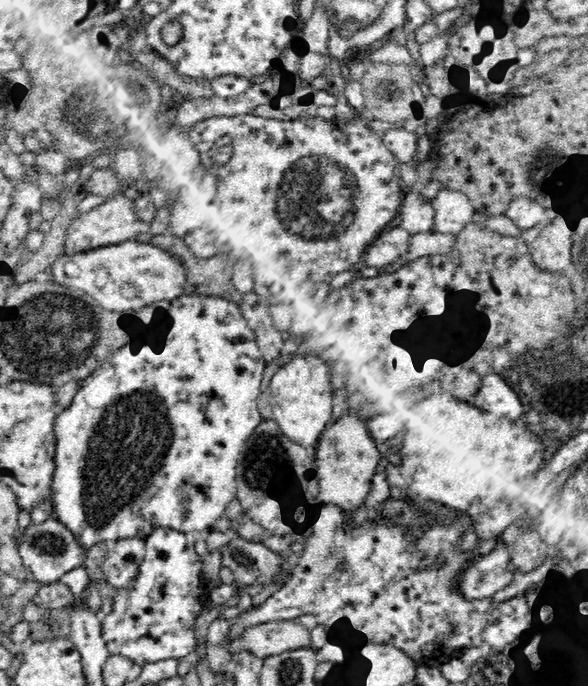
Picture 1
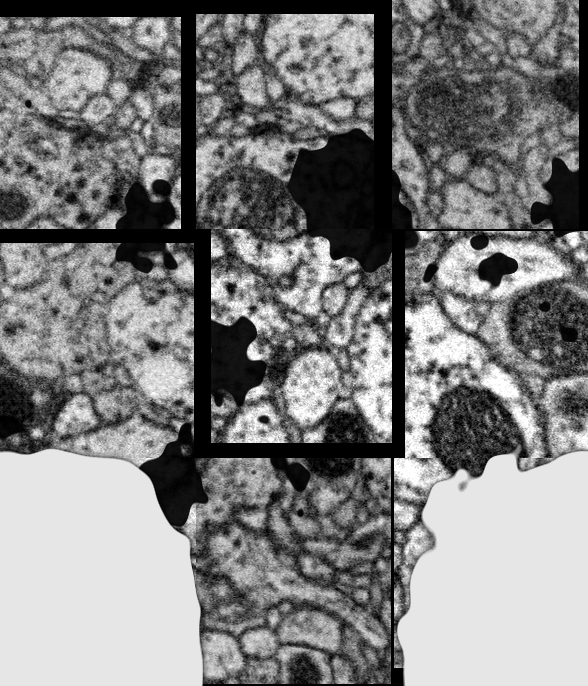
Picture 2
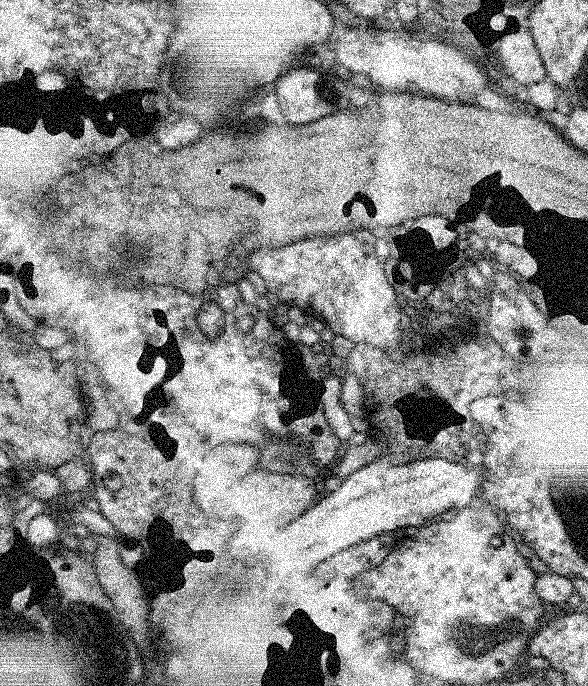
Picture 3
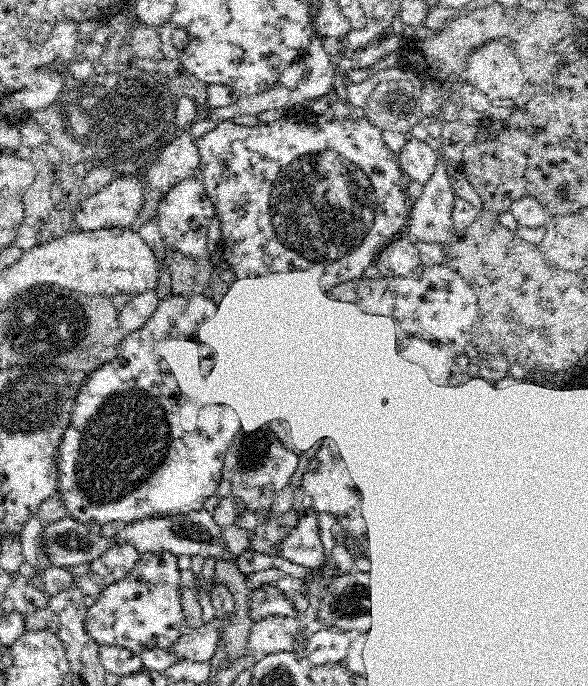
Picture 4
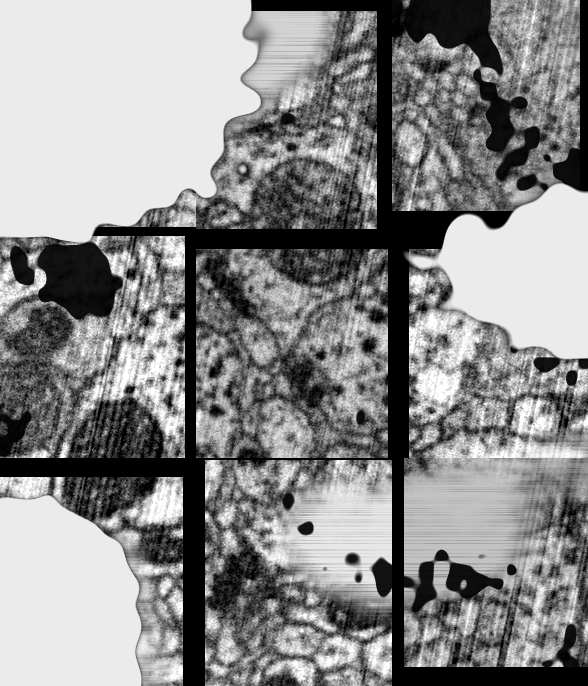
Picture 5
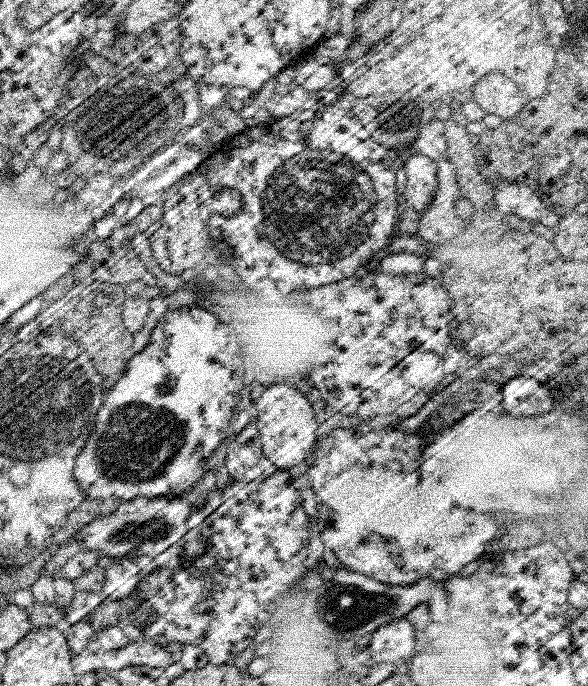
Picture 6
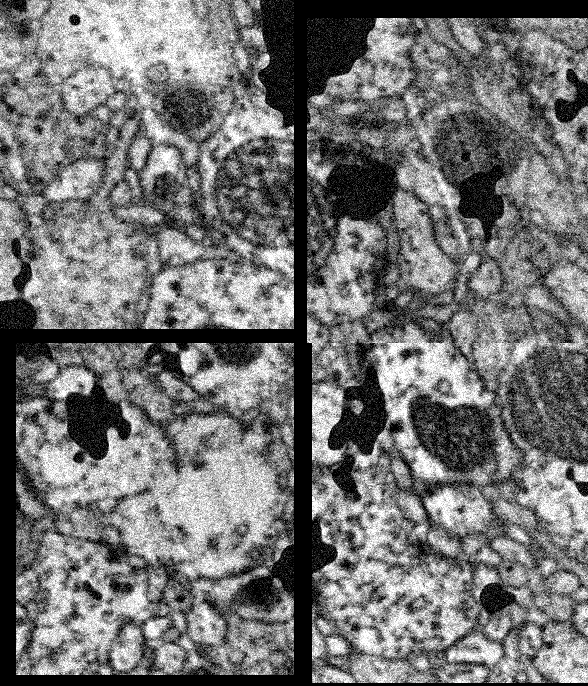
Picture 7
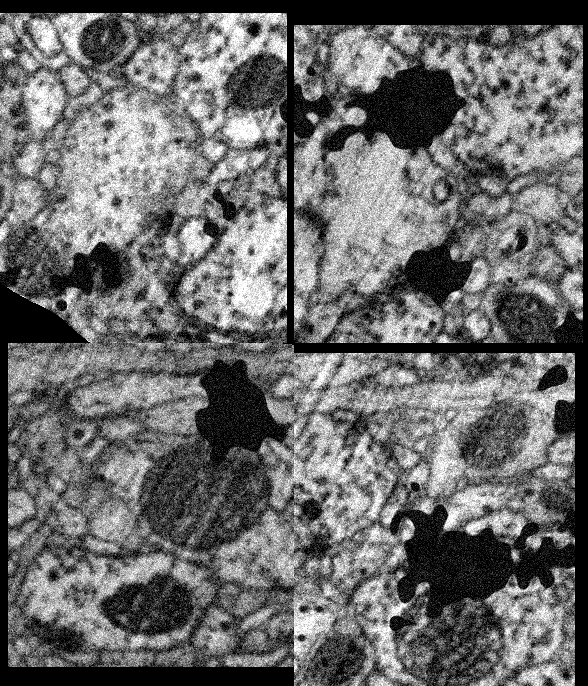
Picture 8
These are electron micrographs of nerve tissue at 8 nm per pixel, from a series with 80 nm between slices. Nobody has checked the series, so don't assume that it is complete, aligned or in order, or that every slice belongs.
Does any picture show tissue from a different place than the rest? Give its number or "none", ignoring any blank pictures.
3

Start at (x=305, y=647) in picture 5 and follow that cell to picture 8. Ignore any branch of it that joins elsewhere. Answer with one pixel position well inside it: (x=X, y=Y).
(x=539, y=202)

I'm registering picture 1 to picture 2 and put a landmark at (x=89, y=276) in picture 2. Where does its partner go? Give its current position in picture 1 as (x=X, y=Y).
(x=489, y=255)

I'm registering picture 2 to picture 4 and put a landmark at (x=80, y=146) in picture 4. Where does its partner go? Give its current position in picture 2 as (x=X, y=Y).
(x=498, y=145)

